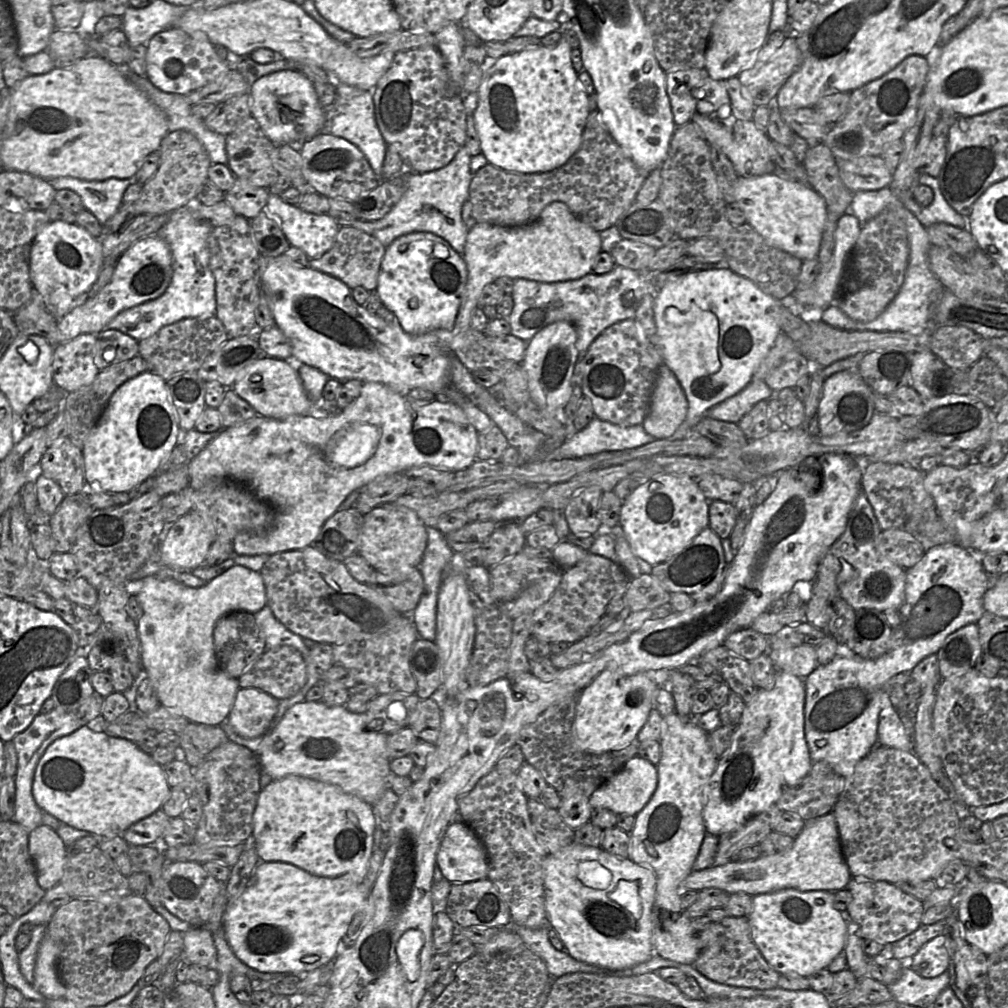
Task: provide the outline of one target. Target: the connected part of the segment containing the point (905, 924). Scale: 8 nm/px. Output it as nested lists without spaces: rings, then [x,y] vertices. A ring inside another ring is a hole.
[[[856,876],[849,881],[845,889],[852,894],[852,901],[848,905],[847,912],[858,925],[864,939],[871,939],[883,945],[893,944],[921,925],[924,913],[923,902],[905,893],[895,884]]]

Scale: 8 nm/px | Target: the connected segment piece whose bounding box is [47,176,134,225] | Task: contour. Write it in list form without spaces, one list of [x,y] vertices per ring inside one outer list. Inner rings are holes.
[[[61,176],[47,181],[56,191],[70,189],[76,192],[84,208],[90,211],[101,225],[104,225],[121,206],[122,196],[134,178],[94,181]]]

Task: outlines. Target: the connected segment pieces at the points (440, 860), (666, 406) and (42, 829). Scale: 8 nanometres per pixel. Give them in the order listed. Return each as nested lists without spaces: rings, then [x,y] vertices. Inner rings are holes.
[[[451,822],[441,840],[436,863],[450,883],[465,883],[487,878],[486,850],[465,822]]]
[[[660,365],[651,392],[649,410],[641,424],[643,429],[655,440],[668,439],[685,420],[687,409],[686,396],[675,374],[668,366]]]
[[[41,824],[30,831],[28,849],[39,886],[44,890],[56,886],[63,875],[69,851],[55,830]]]

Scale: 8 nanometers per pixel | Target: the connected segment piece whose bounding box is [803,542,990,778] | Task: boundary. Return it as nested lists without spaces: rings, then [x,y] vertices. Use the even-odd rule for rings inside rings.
[[[944,543],[933,546],[927,549],[921,560],[912,568],[906,569],[906,587],[905,587],[905,601],[900,607],[899,612],[901,616],[901,624],[892,629],[891,635],[891,649],[881,657],[873,660],[862,659],[856,657],[834,656],[834,658],[825,665],[818,665],[815,670],[803,679],[805,684],[805,705],[804,705],[804,730],[805,738],[810,752],[810,757],[813,762],[824,760],[832,765],[833,771],[846,778],[850,776],[856,764],[865,757],[874,747],[878,745],[877,730],[879,714],[888,700],[888,694],[884,691],[884,685],[895,675],[902,672],[911,672],[913,668],[926,657],[936,654],[943,645],[946,638],[952,633],[956,632],[962,627],[972,623],[977,623],[985,613],[983,607],[983,597],[987,589],[990,587],[990,576],[984,570],[979,555],[973,550],[967,550],[957,543]]]

